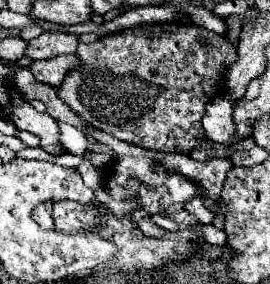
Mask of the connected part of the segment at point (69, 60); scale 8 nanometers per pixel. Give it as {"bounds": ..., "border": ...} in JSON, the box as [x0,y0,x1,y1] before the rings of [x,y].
{"bounds":[31,53,79,87],"border":[[[75,53],[73,55],[59,55],[55,59],[35,61],[31,65],[33,67],[31,71],[41,81],[59,87],[59,83],[63,83],[63,75],[67,75],[67,71],[71,71],[71,67],[75,67],[75,63],[79,63],[79,59],[75,59]]]}

